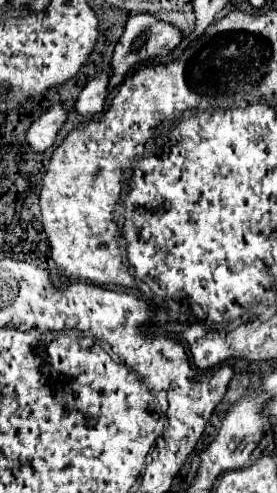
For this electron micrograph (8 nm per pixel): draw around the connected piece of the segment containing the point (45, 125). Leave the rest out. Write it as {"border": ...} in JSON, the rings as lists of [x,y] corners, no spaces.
{"border":[[[54,104],[50,110],[46,110],[44,114],[40,114],[38,120],[34,120],[34,124],[30,126],[28,134],[26,134],[26,142],[30,146],[32,152],[44,152],[48,150],[54,140],[56,134],[60,130],[60,126],[66,120],[66,110],[62,104]]]}

